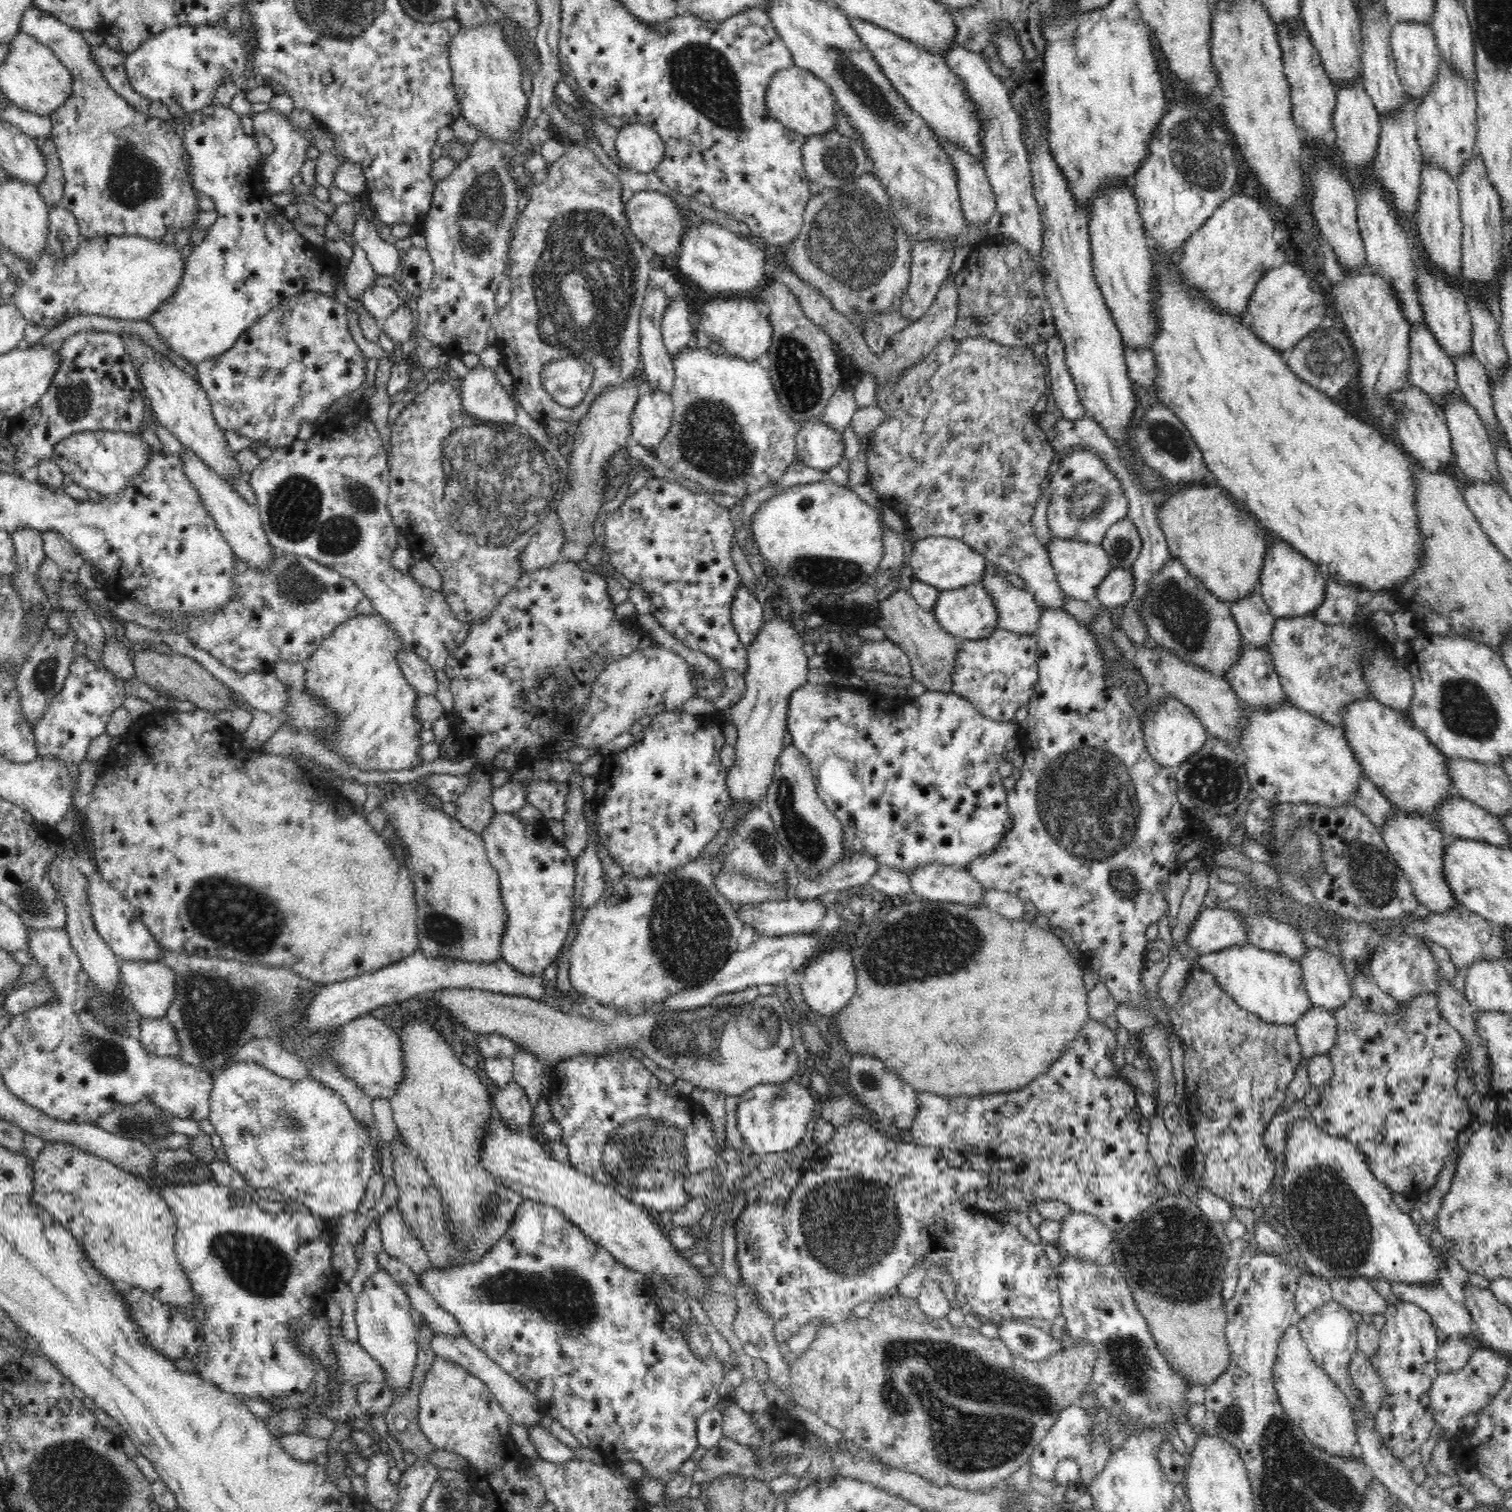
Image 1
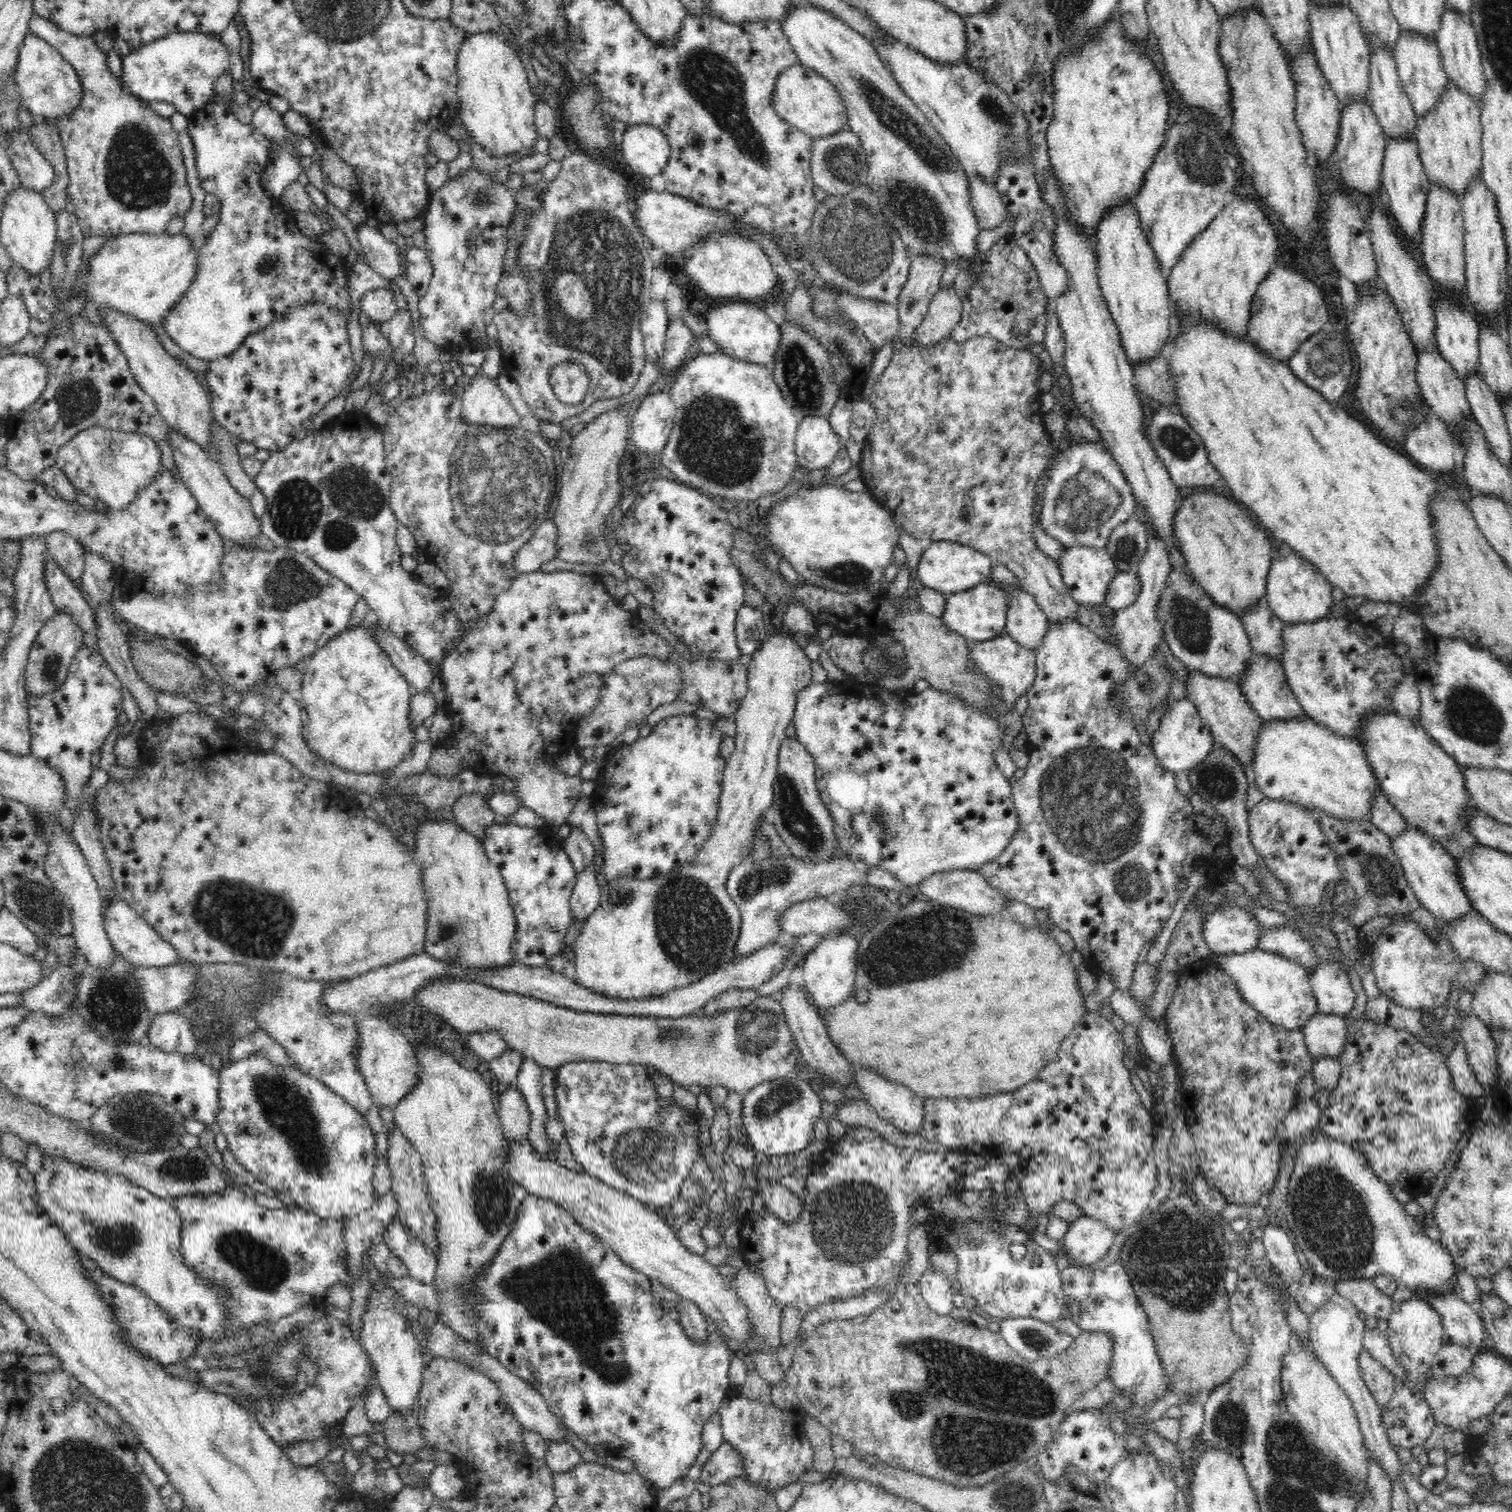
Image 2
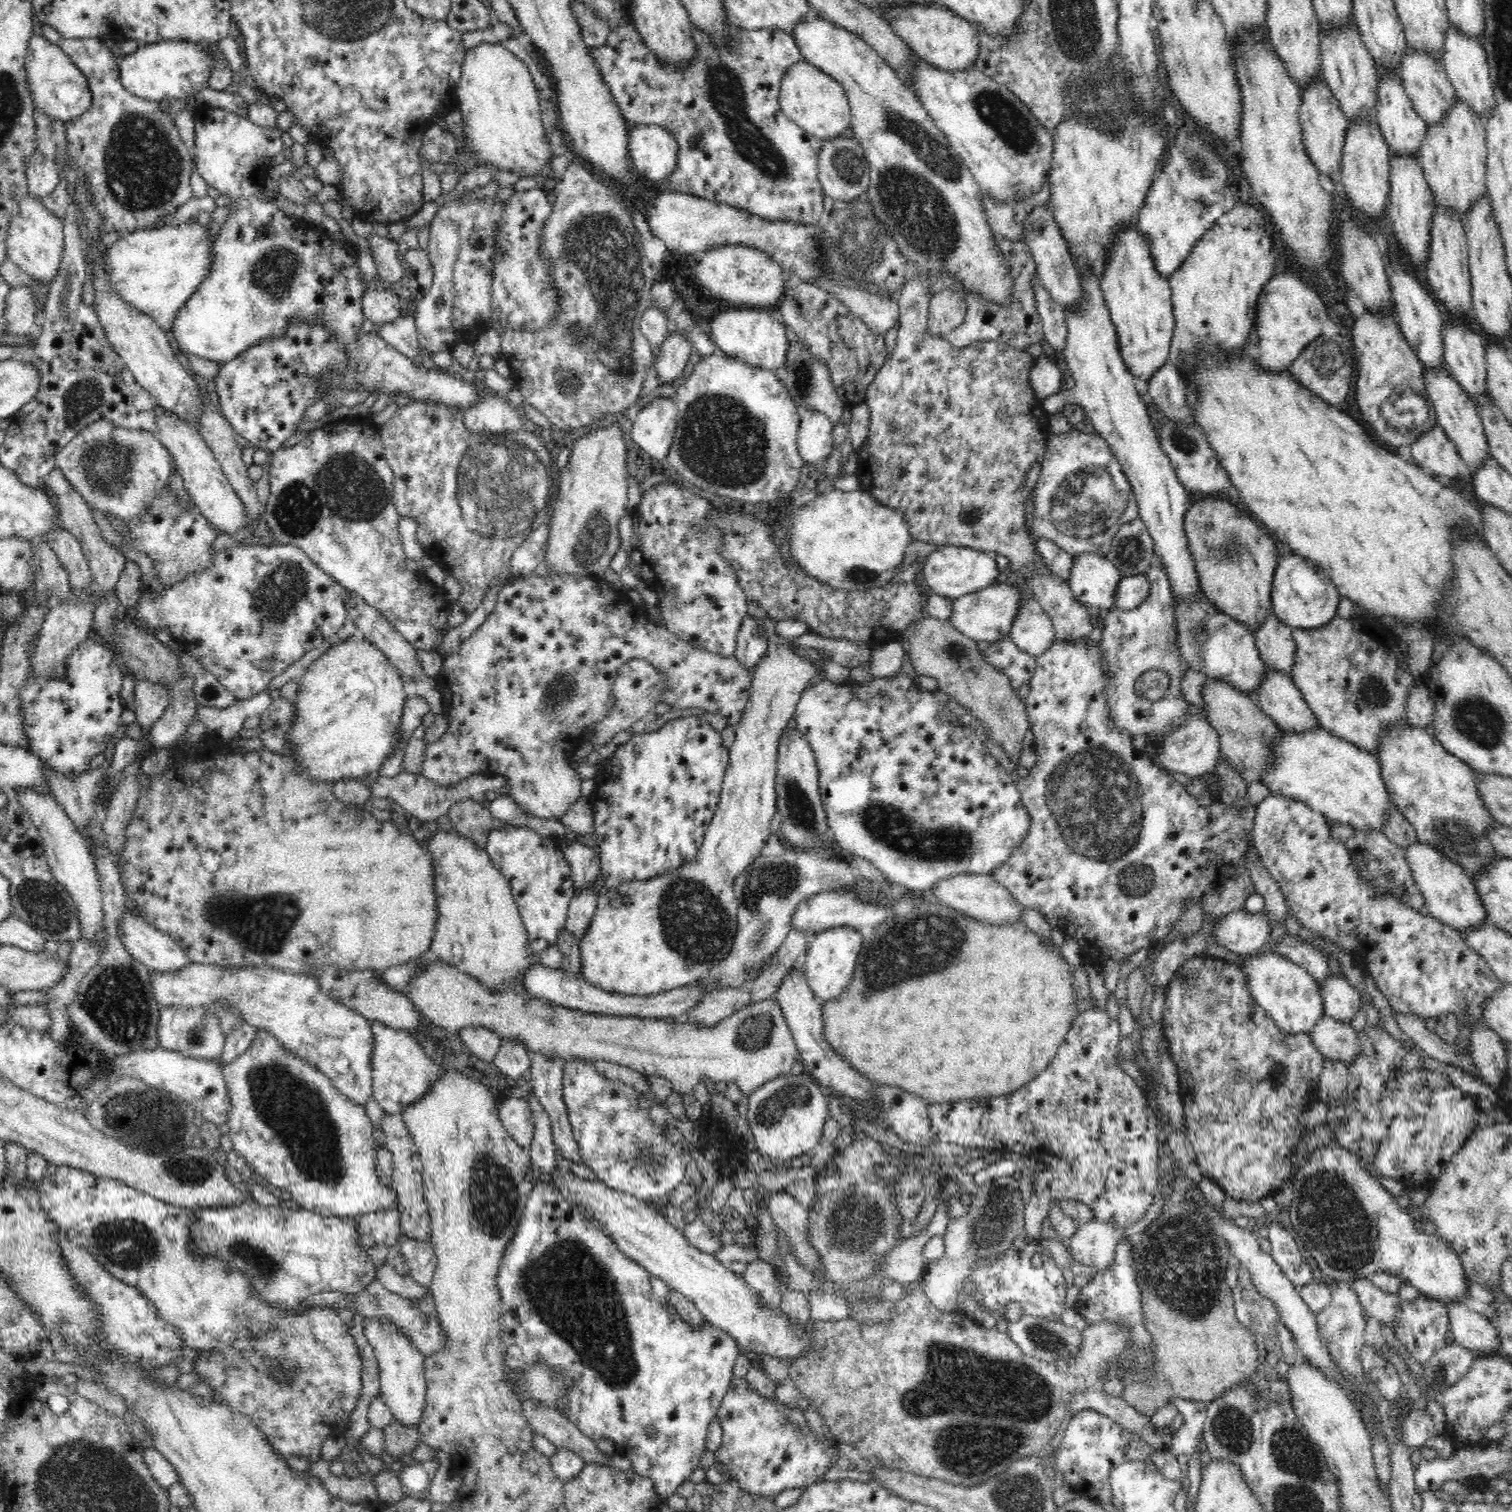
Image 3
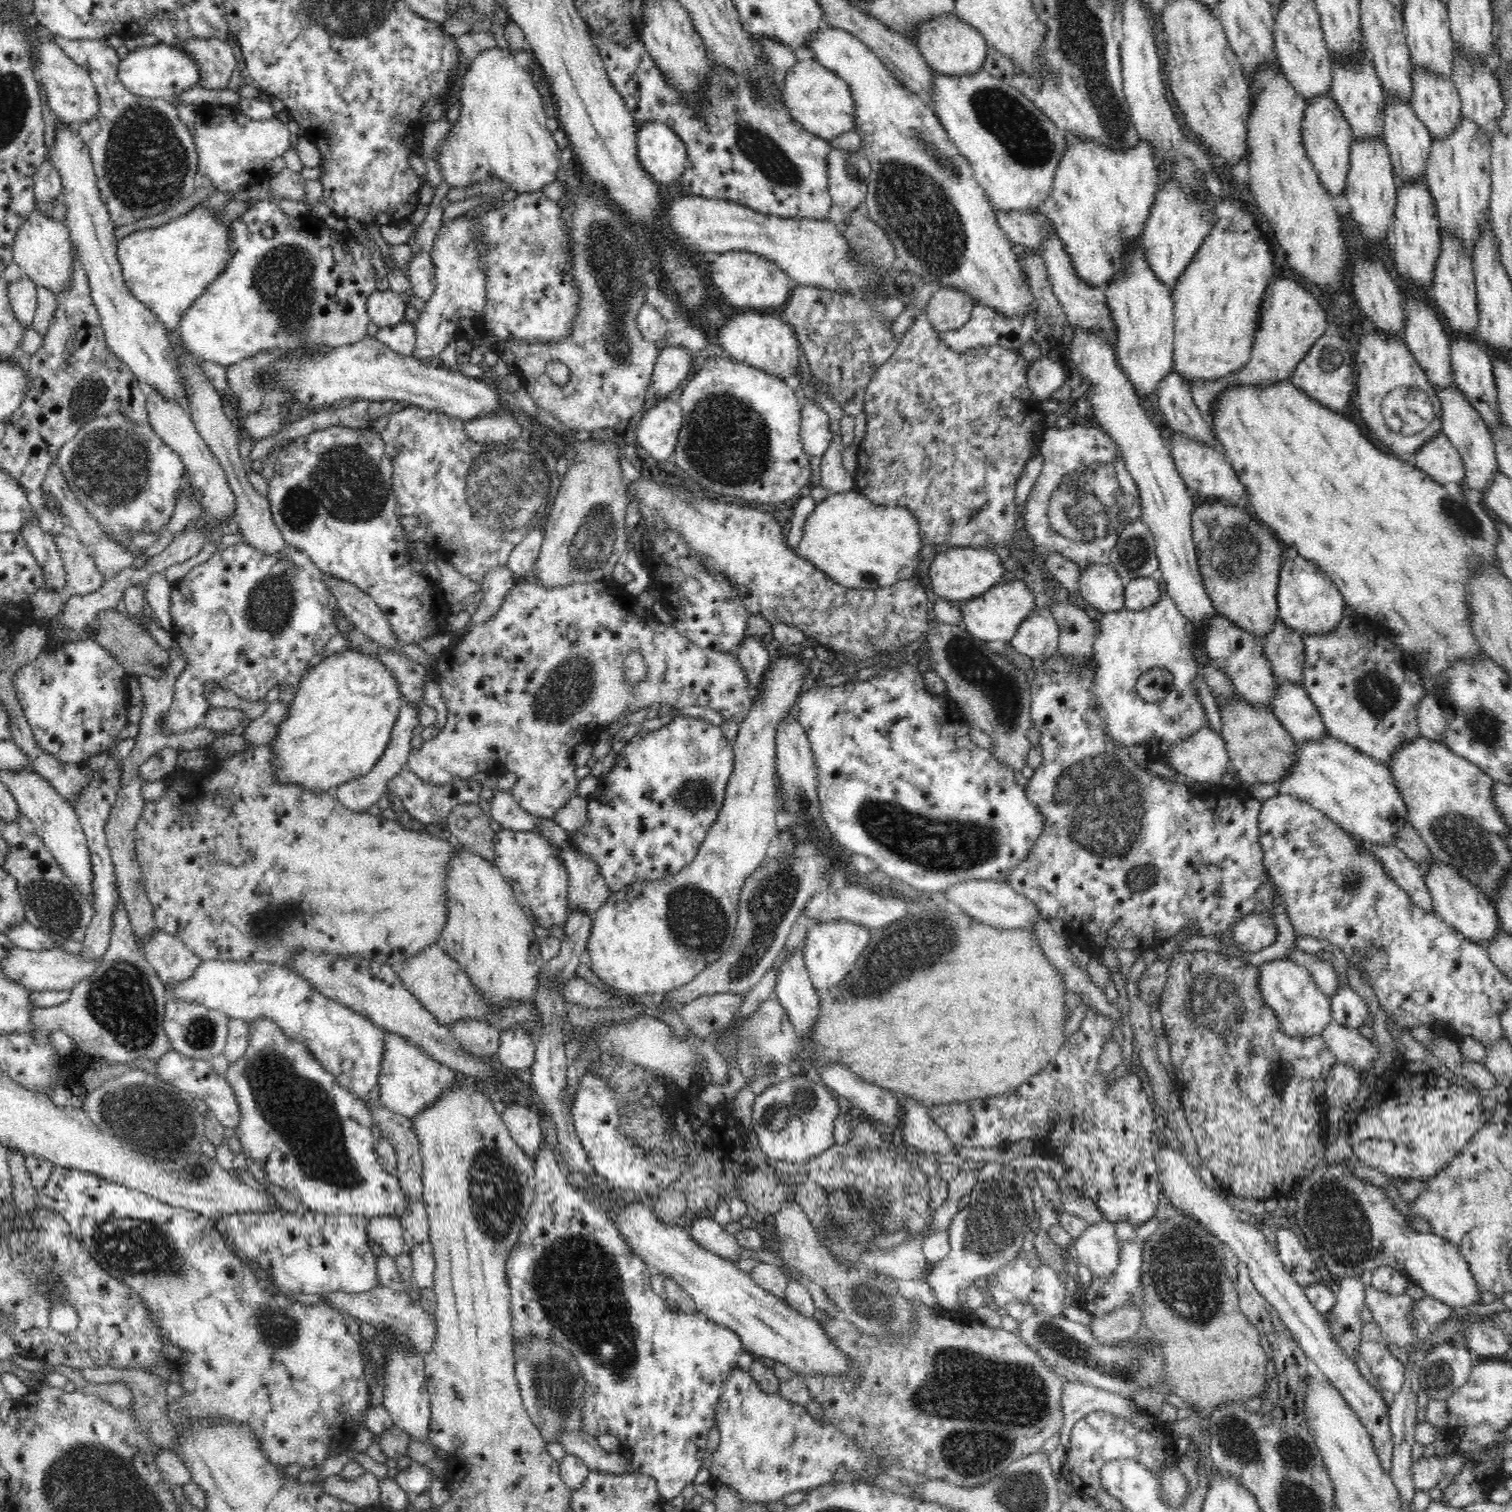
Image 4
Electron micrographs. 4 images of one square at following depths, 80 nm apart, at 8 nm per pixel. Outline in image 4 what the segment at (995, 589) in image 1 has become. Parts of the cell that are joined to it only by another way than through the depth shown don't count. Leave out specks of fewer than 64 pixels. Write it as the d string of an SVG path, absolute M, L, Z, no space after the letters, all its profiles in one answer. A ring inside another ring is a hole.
M1036 605L1018 625L1010 643L1018 653L1028 655L1038 670L1054 652L1059 652L1059 626L1051 610Z

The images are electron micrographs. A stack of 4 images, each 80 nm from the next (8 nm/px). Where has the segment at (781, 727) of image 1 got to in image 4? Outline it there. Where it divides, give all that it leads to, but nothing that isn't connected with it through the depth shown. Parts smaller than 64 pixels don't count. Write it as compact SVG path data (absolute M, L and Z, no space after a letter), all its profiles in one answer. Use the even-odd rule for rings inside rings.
M787 653L787 657L782 655L774 660L765 672L764 684L759 688L748 716L739 723L737 738L733 742L734 768L726 785L722 808L710 825L695 860L675 875L663 876L656 881L636 882L618 892L611 891L610 898L595 912L586 955L588 962L592 962L592 972L610 988L635 998L643 995L663 996L694 980L730 948L738 924L740 890L746 878L766 860L768 844L779 834L775 819L779 810L776 728L799 698L802 683L808 674L809 669L799 661L796 655Z

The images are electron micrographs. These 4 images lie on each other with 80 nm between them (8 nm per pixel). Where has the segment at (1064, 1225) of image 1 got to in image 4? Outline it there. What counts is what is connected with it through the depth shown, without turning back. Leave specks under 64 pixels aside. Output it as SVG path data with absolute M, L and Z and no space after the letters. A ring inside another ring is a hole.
M1106 1220L1089 1223L1070 1246L1078 1265L1086 1266L1093 1277L1113 1277L1119 1263L1116 1225Z

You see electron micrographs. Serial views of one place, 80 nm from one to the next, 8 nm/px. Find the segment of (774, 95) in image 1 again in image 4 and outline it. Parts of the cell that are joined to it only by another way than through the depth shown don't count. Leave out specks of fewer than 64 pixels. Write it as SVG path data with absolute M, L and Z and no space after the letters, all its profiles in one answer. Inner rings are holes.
M802 54L785 76L783 104L796 123L829 142L855 128L855 106L849 85L807 54Z

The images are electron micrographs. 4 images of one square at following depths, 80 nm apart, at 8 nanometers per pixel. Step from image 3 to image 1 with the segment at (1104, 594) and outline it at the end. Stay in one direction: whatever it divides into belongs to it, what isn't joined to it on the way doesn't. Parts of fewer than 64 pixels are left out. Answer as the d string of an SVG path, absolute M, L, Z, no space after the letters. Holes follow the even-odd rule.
M1052 535L1045 550L1048 551L1050 562L1056 571L1058 584L1066 596L1084 600L1084 602L1097 603L1095 596L1098 587L1113 567L1106 549L1101 544L1087 543L1078 539L1062 539L1062 537Z

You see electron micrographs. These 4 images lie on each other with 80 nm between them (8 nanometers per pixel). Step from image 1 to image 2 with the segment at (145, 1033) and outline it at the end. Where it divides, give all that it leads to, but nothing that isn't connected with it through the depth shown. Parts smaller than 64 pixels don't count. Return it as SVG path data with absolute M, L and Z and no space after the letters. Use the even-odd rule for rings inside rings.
M175 1011L156 1014L147 1030L147 1043L160 1046L166 1052L178 1052L184 1055L195 1053L197 1040L189 1020Z

